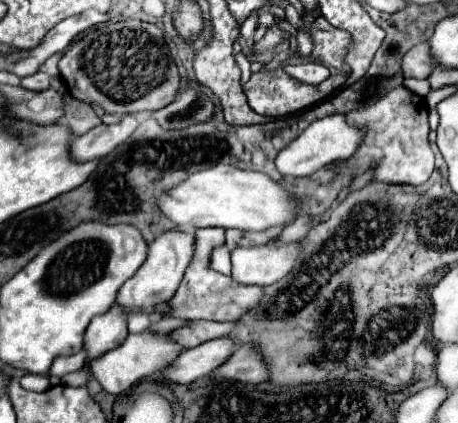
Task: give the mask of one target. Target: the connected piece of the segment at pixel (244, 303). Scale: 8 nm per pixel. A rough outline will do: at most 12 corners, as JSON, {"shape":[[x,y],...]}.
{"shape":[[195,229],[195,255],[171,319],[237,321],[261,287],[241,287],[211,269],[225,229]]}

